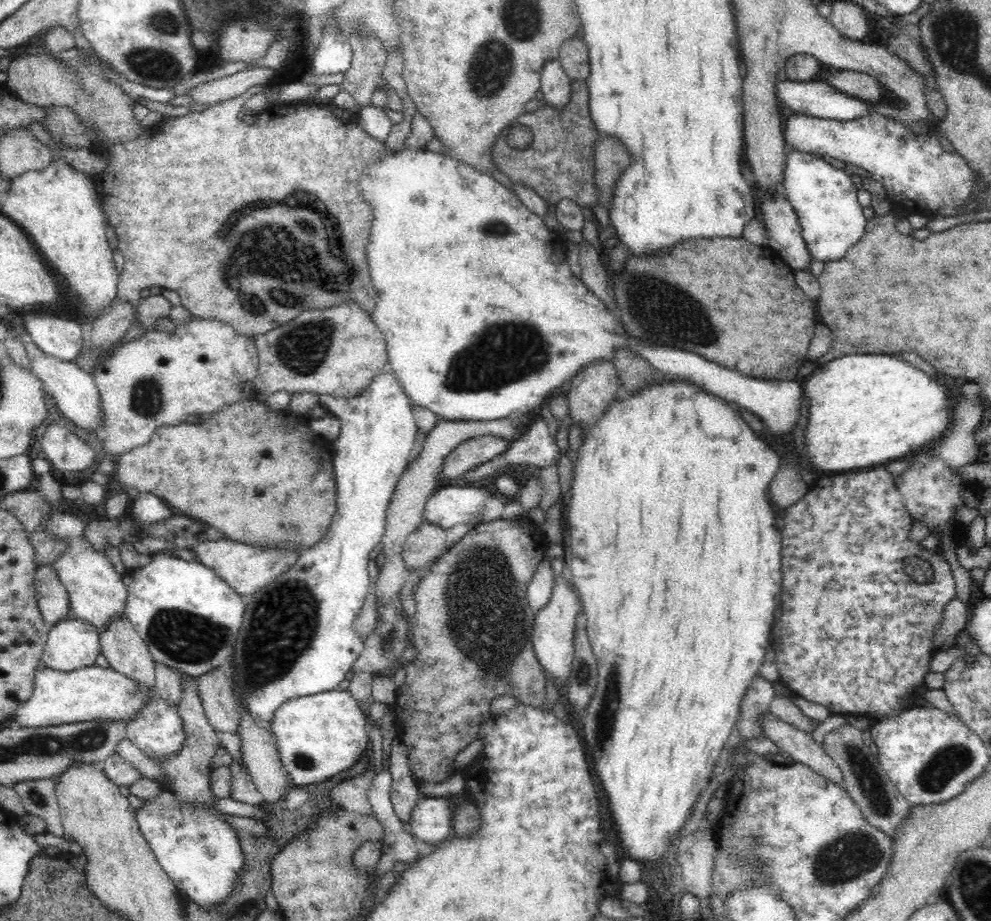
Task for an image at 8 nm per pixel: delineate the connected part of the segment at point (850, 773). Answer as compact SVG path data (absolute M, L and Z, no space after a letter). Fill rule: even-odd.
M847 724L830 731L821 744L825 753L839 766L844 776L842 786L850 798L857 804L858 809L873 826L880 827L886 835L895 838L895 826L903 816L911 810L909 803L899 794L894 787L882 765L877 762L876 752L873 747L867 747L862 738L862 731Z

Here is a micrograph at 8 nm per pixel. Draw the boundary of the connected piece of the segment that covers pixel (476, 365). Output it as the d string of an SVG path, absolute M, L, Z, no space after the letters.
M386 148L386 156L380 162L372 164L370 168L363 166L359 172L355 190L357 190L361 200L366 200L367 206L371 210L370 234L367 236L366 244L366 262L370 265L370 276L377 298L375 299L376 306L370 316L385 339L387 369L400 379L401 386L404 387L408 397L412 399L414 406L428 408L437 416L437 420L448 418L454 421L488 422L506 418L512 412L530 414L531 411L539 408L544 396L548 396L556 388L561 388L560 386L564 382L570 381L575 372L578 372L582 366L596 362L596 360L610 360L610 363L613 363L614 350L629 348L638 357L642 357L656 374L662 373L670 379L676 377L688 379L692 383L706 387L713 394L738 403L742 409L751 410L763 420L769 432L768 436L774 440L781 435L790 435L795 431L798 418L800 418L800 404L802 404L802 387L798 381L758 378L754 375L742 374L740 371L732 371L728 367L722 367L692 352L660 345L641 344L637 340L631 340L620 325L620 318L616 316L616 313L608 310L597 296L589 292L588 287L584 285L580 277L572 275L563 251L564 242L560 240L559 236L555 232L549 231L544 225L543 219L529 211L515 192L506 190L502 184L488 178L488 174L477 170L472 163L464 164L456 158L446 158L446 154L426 152L426 150L406 150L406 148L404 150L390 150L390 148Z

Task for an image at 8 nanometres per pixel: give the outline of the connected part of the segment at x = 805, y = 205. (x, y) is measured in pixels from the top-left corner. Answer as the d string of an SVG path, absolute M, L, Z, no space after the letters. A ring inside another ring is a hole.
M800 149L787 151L783 174L786 198L792 203L808 252L824 263L841 259L862 238L866 210L856 197L857 187L844 171L824 161L822 156Z

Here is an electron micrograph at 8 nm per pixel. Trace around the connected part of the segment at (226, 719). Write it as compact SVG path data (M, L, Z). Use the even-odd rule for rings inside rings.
M220 666L216 670L212 668L212 672L197 677L198 693L210 726L216 732L241 733L244 730L241 713L231 689L227 666Z

